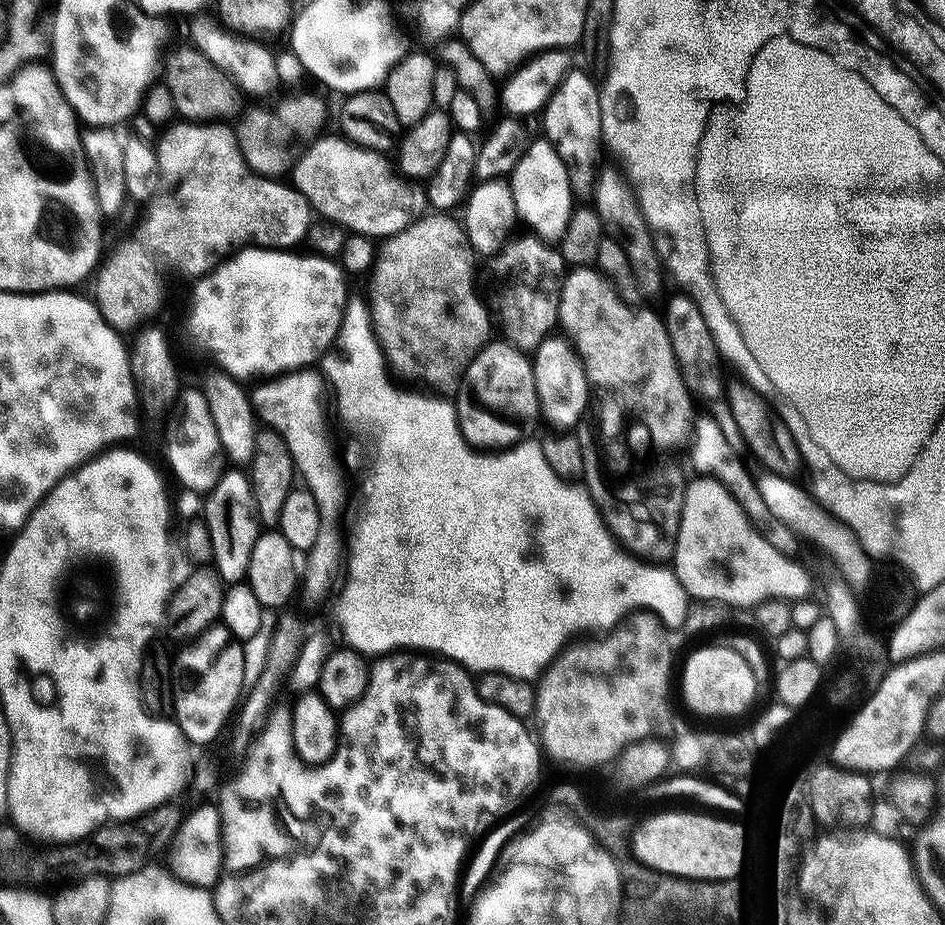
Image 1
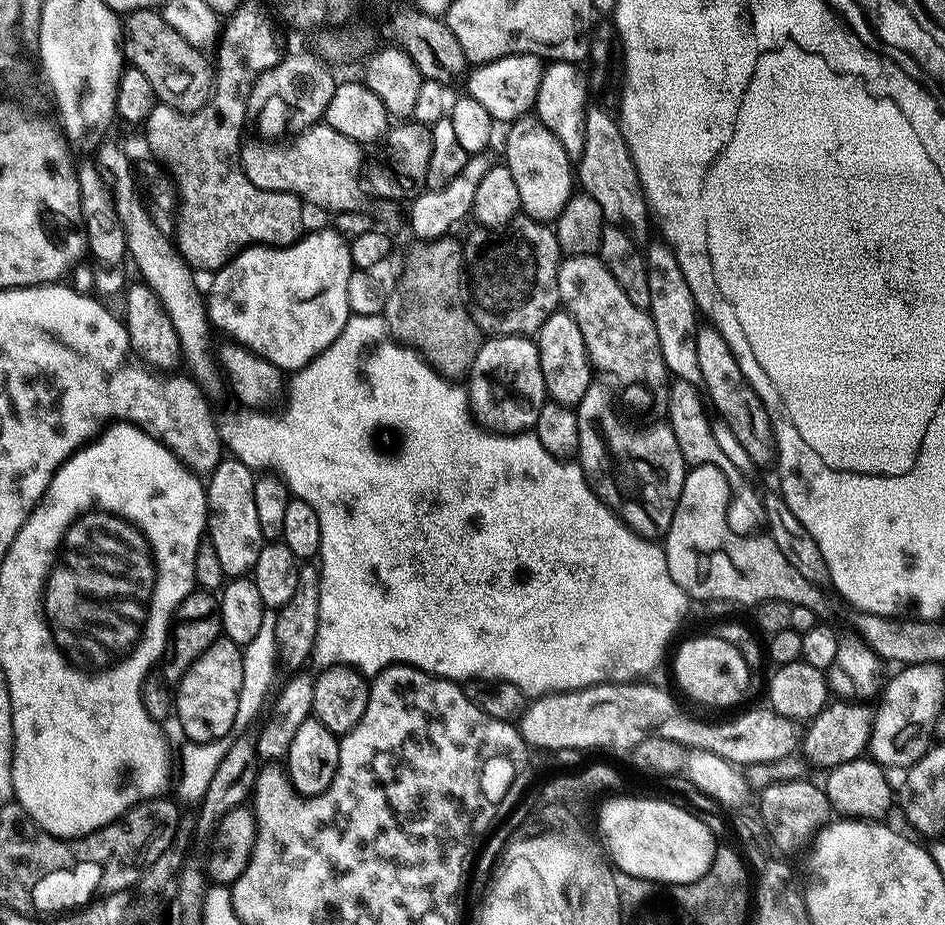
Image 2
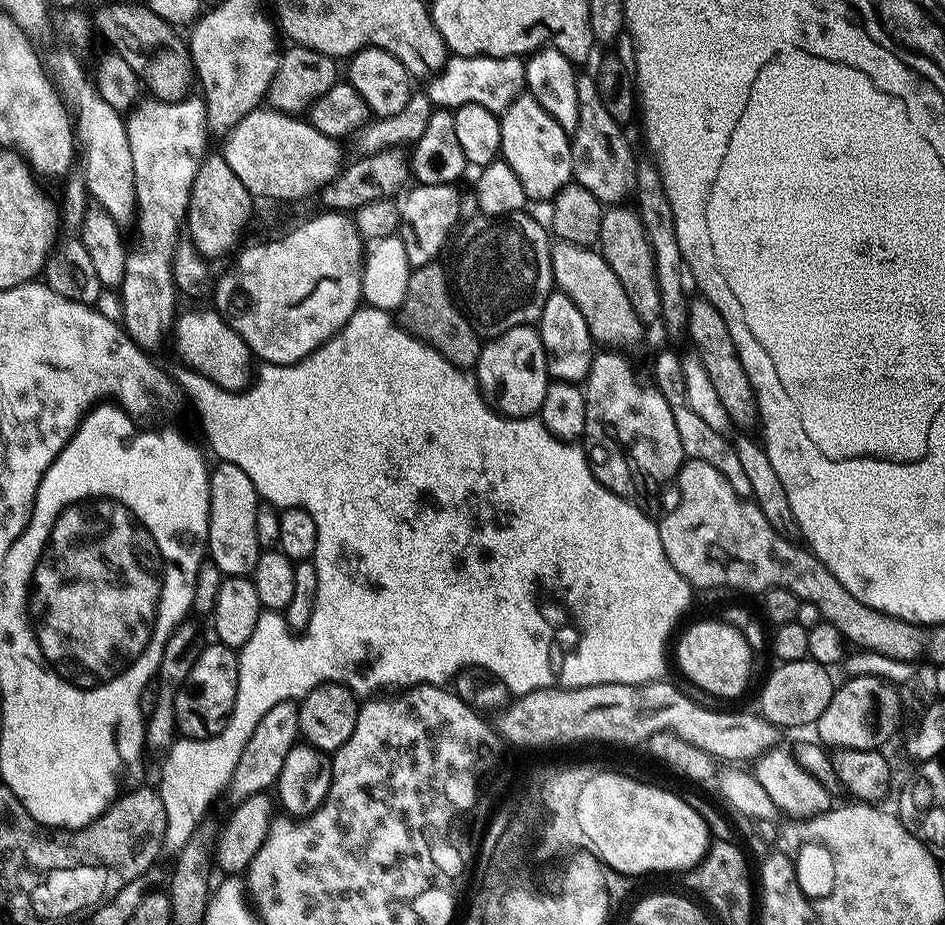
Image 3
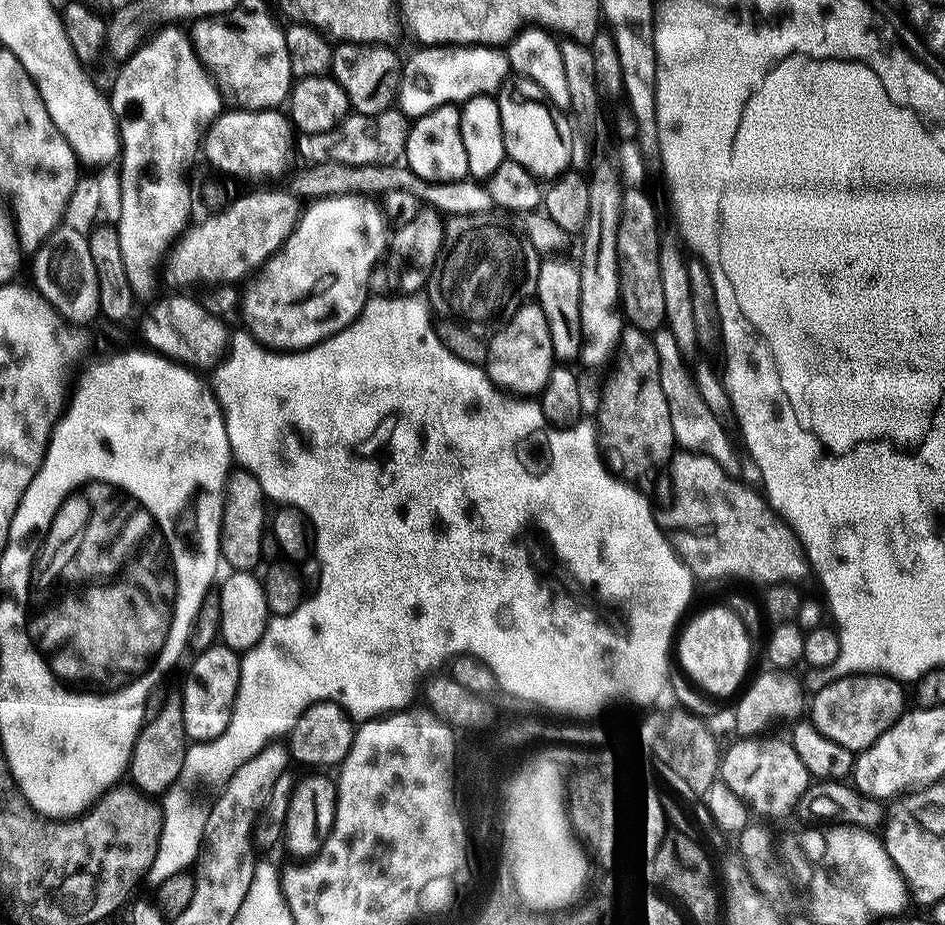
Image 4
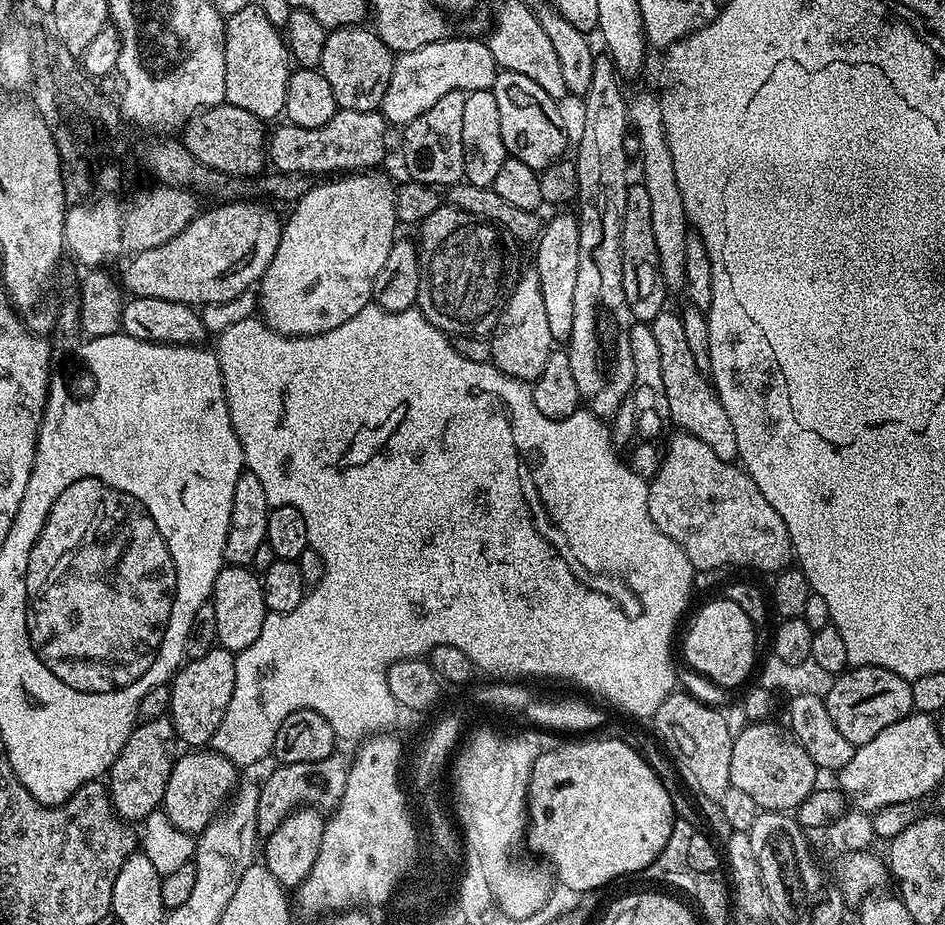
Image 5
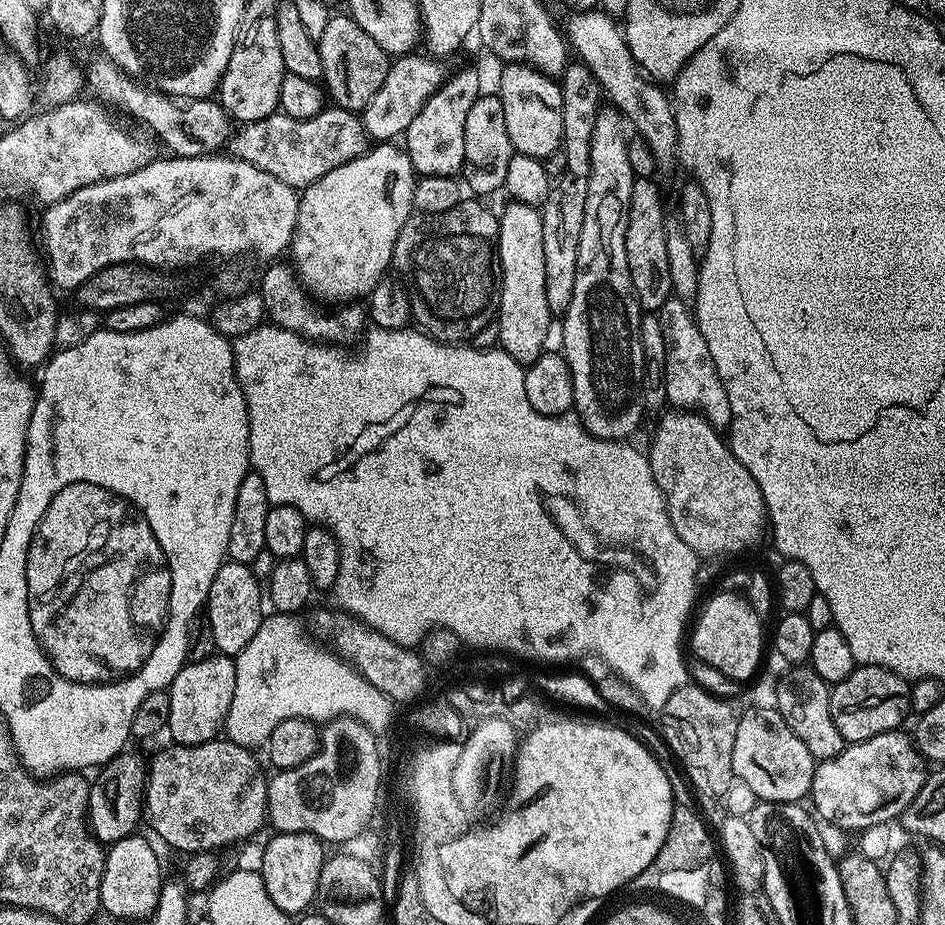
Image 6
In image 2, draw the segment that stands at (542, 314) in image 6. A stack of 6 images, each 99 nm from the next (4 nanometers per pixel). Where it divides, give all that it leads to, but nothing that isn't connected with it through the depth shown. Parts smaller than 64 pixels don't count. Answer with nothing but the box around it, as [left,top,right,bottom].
[466,336,546,434]

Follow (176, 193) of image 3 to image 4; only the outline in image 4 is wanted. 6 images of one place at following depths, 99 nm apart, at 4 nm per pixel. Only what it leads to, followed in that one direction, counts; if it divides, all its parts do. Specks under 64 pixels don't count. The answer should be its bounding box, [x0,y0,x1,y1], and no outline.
[110,35,222,302]

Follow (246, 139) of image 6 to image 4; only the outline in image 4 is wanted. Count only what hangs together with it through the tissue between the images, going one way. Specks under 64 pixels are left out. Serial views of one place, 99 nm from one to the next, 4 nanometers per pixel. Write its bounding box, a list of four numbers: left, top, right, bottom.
[296,106,409,166]

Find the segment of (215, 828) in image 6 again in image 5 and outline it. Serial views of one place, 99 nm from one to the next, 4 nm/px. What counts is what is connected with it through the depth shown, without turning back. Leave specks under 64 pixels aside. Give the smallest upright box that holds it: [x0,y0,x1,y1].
[162,750,238,834]

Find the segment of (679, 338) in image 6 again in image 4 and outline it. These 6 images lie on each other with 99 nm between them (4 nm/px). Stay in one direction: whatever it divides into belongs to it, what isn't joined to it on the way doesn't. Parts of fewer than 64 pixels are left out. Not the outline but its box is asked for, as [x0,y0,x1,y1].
[651,327,740,477]

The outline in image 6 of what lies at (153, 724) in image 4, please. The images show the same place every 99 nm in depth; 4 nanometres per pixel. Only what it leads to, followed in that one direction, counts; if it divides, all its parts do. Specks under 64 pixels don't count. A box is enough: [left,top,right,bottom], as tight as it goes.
[88,750,148,846]

